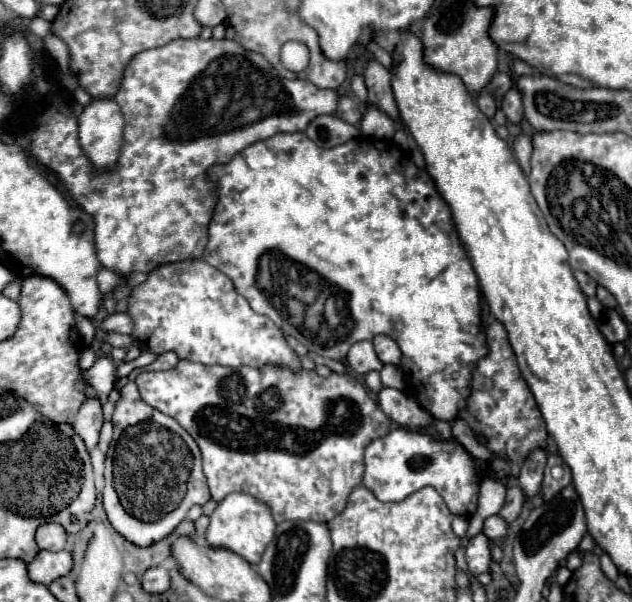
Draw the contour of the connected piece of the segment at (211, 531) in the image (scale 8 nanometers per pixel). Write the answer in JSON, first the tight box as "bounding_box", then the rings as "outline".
{"bounding_box":[205,491,275,565],"outline":[[[237,491],[227,495],[217,505],[217,509],[211,515],[211,523],[207,527],[205,539],[207,543],[213,543],[213,547],[229,547],[231,551],[235,551],[237,555],[241,555],[243,559],[255,565],[261,561],[261,555],[265,547],[271,543],[273,535],[275,535],[275,521],[271,517],[269,507],[257,497]]]}

